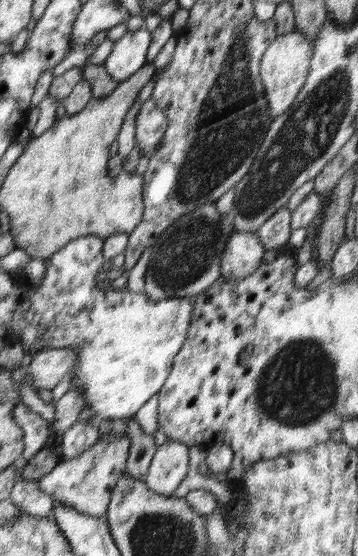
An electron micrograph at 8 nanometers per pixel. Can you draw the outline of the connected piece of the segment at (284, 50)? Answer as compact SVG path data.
M297 28L288 34L277 36L265 50L259 64L259 73L264 85L265 99L268 101L270 118L274 119L291 108L291 104L307 79L312 53L313 43Z

